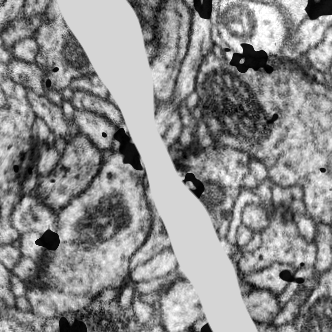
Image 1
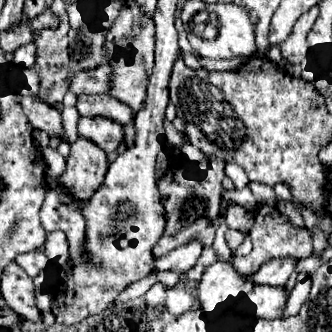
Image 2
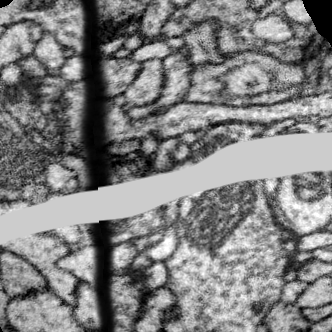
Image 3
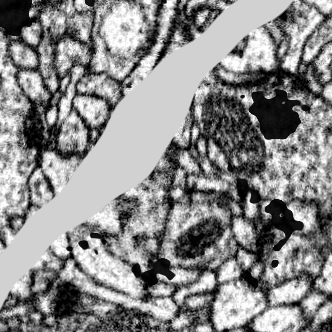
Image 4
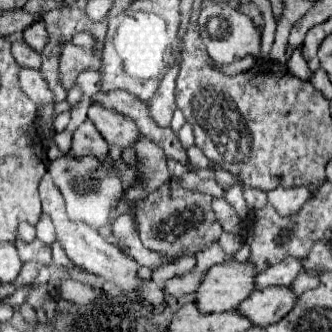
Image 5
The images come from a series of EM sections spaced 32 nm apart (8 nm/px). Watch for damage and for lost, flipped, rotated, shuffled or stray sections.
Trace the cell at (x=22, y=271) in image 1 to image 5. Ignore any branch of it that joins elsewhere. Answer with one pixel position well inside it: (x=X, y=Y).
(x=28, y=275)

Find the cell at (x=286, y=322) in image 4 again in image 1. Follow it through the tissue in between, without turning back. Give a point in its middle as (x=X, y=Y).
(x=261, y=307)

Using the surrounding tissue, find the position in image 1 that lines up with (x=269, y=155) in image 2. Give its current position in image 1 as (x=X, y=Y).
(x=293, y=153)

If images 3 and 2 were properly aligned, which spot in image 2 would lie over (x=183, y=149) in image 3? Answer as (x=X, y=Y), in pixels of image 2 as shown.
(x=179, y=125)

